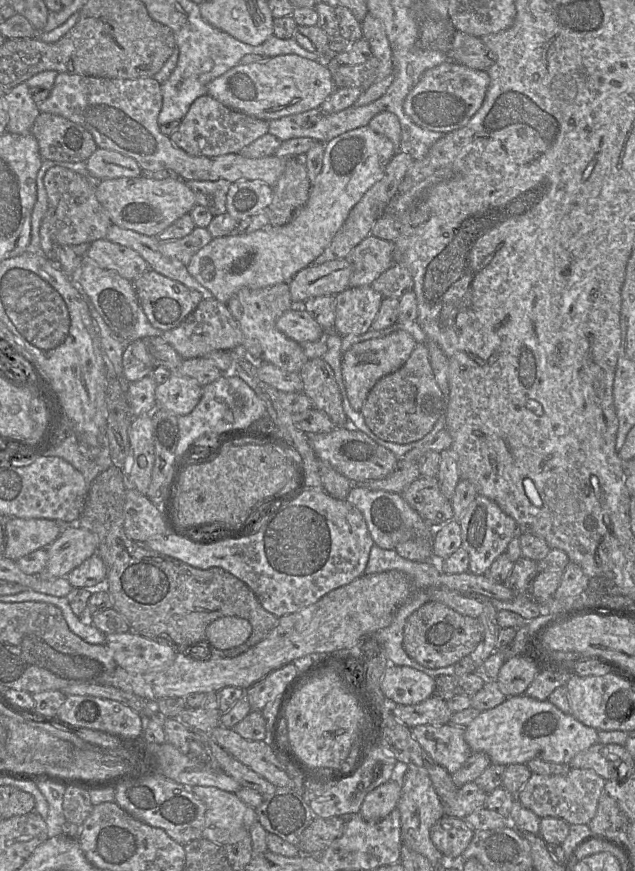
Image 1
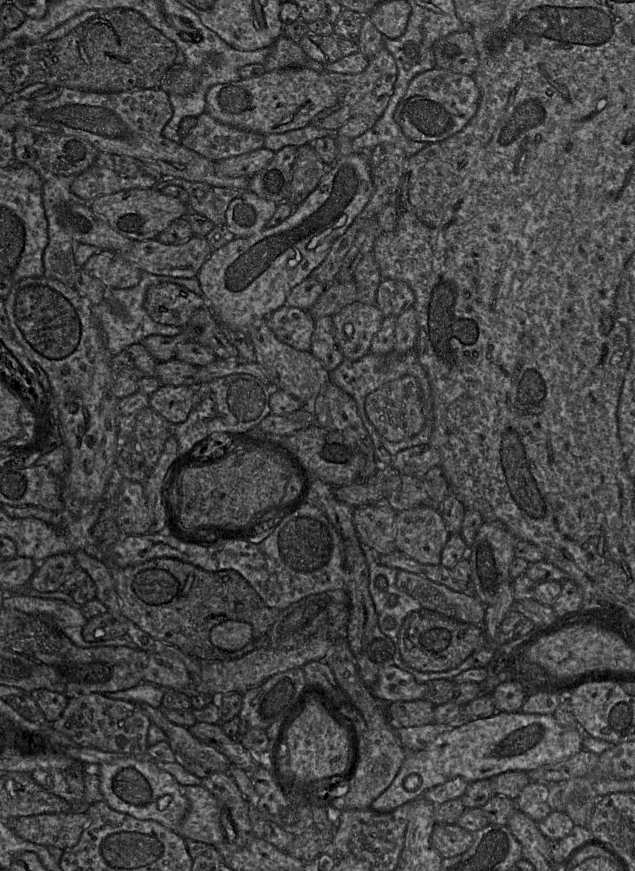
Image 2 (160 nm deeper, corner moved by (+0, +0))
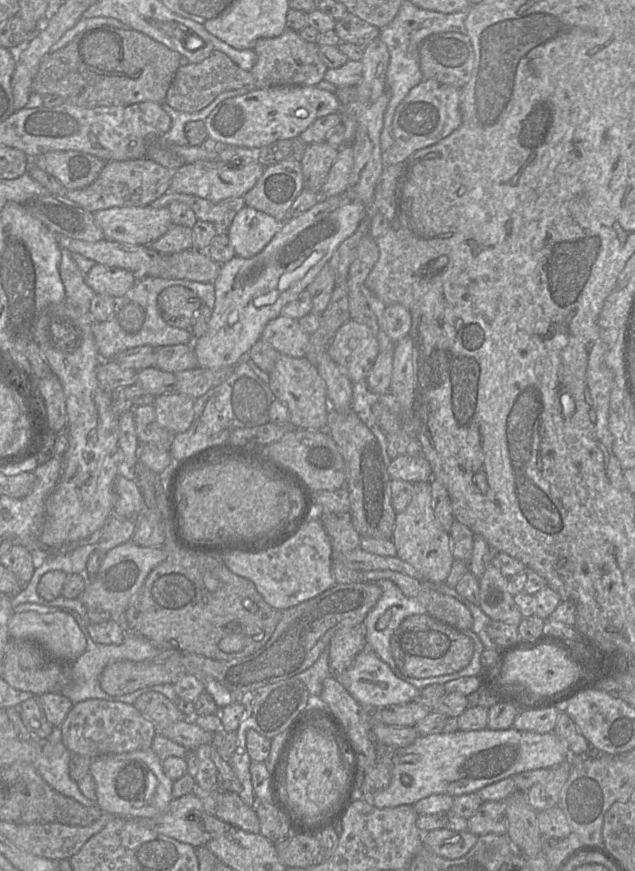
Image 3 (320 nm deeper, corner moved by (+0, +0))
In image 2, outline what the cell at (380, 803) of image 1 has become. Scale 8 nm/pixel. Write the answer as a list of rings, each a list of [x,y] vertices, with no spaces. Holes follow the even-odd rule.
[[[495,712],[488,718],[471,720],[468,723],[453,729],[442,729],[439,735],[424,749],[407,751],[407,755],[390,786],[378,796],[370,806],[375,812],[387,813],[412,802],[423,796],[424,792],[434,786],[444,784],[455,778],[462,777],[469,783],[477,780],[491,779],[507,771],[530,772],[543,765],[555,764],[567,760],[583,749],[584,733],[580,728],[566,728],[553,715],[529,714],[518,712]],[[415,774],[420,777],[419,786],[412,791],[404,787],[407,776]]]

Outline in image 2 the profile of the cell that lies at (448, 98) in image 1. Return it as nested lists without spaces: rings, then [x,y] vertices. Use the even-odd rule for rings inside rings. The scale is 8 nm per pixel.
[[[433,68],[416,75],[399,102],[394,119],[403,134],[413,141],[433,143],[459,132],[475,115],[480,90],[472,75]]]

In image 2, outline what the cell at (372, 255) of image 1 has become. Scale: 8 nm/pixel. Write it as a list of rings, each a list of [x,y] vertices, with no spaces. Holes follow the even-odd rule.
[[[354,279],[348,282],[335,280],[307,311],[315,320],[333,316],[347,305],[356,301],[357,289]]]

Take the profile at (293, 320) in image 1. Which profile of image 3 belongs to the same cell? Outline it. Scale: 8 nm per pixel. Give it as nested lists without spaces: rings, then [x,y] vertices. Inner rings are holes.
[[[279,315],[266,324],[260,339],[280,354],[300,358],[307,353],[310,335],[301,329],[296,319]]]

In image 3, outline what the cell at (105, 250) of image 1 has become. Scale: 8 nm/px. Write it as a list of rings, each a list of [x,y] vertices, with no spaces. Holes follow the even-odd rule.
[[[96,263],[85,276],[87,285],[96,294],[109,295],[120,302],[137,282],[131,271]]]

